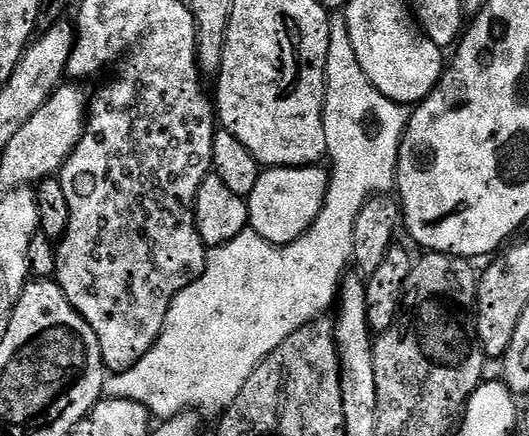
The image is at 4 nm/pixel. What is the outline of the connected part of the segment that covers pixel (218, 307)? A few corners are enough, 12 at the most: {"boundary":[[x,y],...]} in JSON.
{"boundary":[[330,20],[330,187],[310,231],[207,253],[108,398],[155,419],[225,411],[325,315],[411,111]]}

